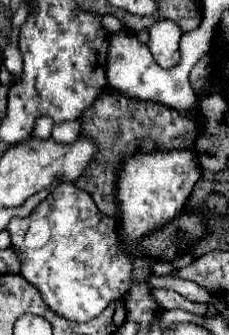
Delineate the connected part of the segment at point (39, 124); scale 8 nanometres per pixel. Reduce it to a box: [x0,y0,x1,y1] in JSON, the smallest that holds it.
[33,116,53,138]

